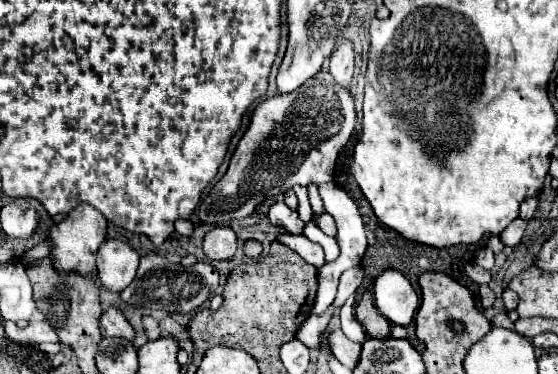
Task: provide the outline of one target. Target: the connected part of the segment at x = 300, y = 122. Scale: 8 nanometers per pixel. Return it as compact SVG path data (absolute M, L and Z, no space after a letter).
M321 70L315 78L309 78L301 88L297 88L297 92L263 100L255 108L251 124L243 134L237 150L233 152L225 176L211 188L207 198L201 202L199 220L203 224L227 224L229 220L251 216L261 202L271 196L281 196L295 184L309 186L329 182L335 172L337 156L355 130L355 118L357 114L351 92L343 92L341 88L337 88L337 84L333 84L333 78L325 70Z

